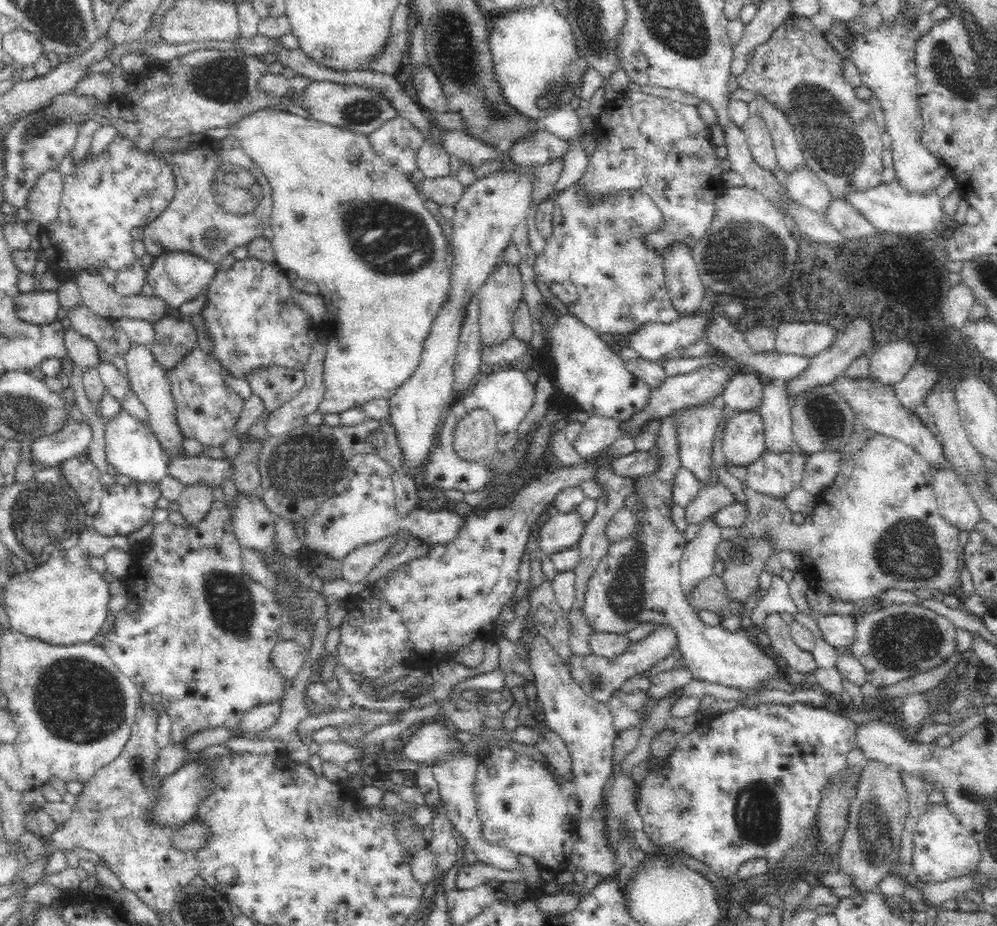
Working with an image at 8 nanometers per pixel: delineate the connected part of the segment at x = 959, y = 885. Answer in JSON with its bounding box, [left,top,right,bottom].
[920,875,975,906]

